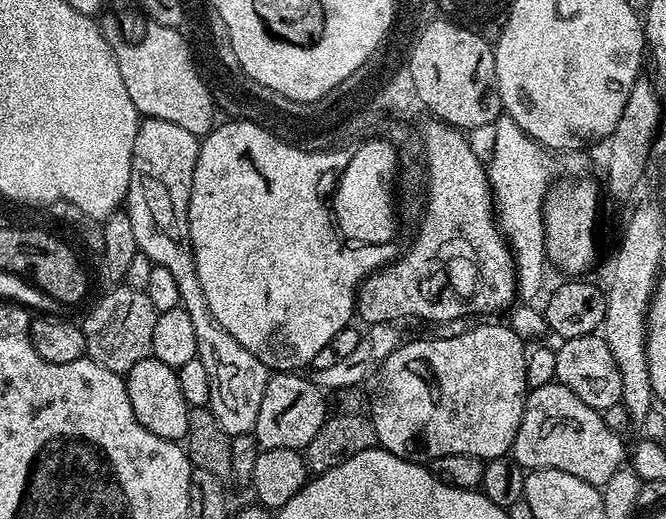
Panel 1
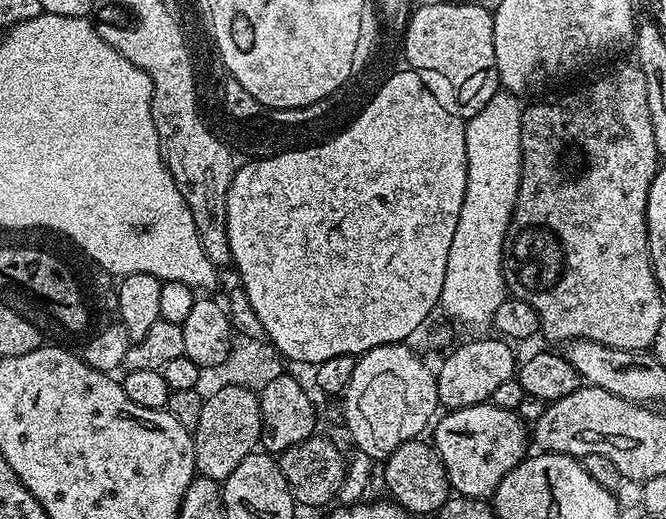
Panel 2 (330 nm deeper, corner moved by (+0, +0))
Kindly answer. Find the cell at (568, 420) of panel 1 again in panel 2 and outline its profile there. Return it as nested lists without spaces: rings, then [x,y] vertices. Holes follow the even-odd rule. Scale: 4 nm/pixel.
[[[491,402],[454,408],[443,414],[444,417],[440,416],[435,421],[436,433],[430,440],[446,466],[449,489],[453,493],[479,500],[491,497],[502,478],[529,455],[529,425],[515,412],[502,410]]]

